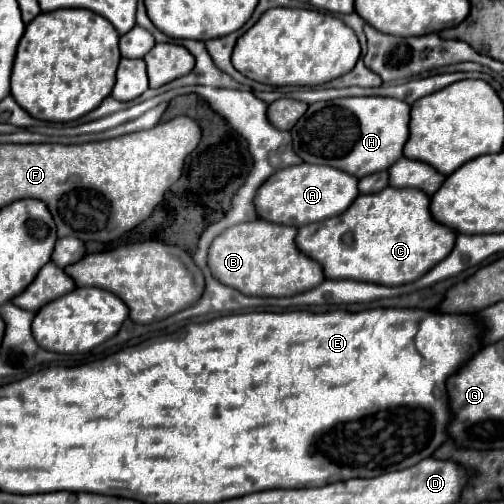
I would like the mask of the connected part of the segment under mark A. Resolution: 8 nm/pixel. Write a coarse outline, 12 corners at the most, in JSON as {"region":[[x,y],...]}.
{"region":[[299,163],[273,173],[253,205],[303,227],[341,215],[357,177]]}

